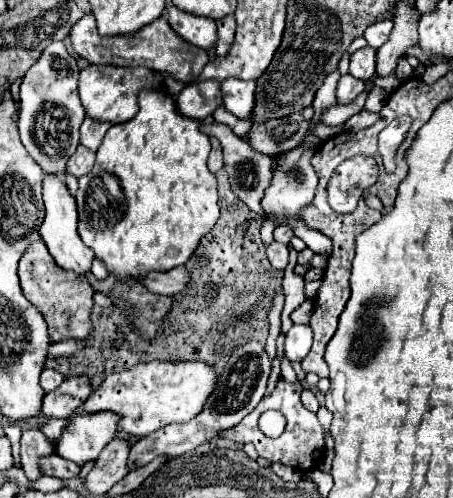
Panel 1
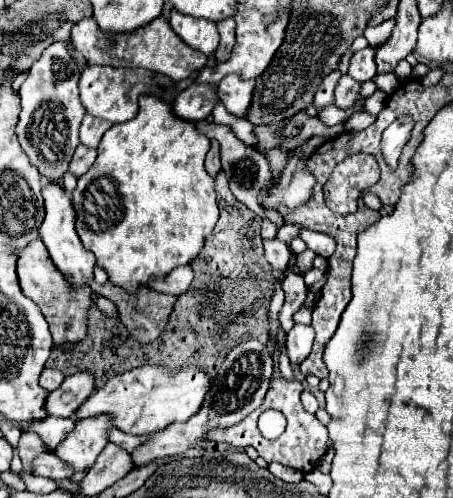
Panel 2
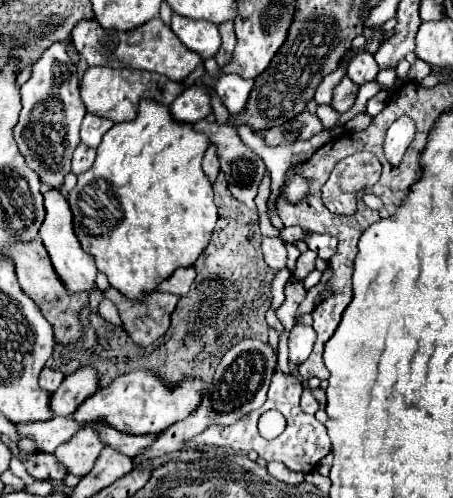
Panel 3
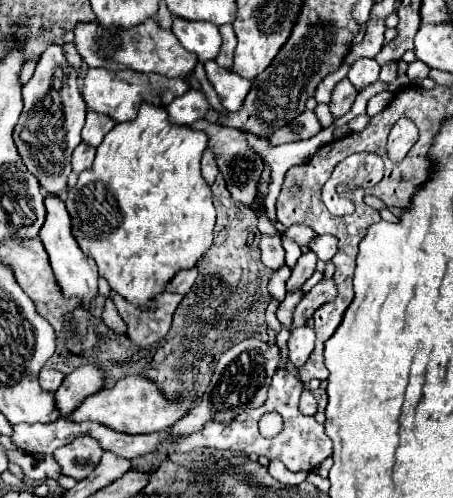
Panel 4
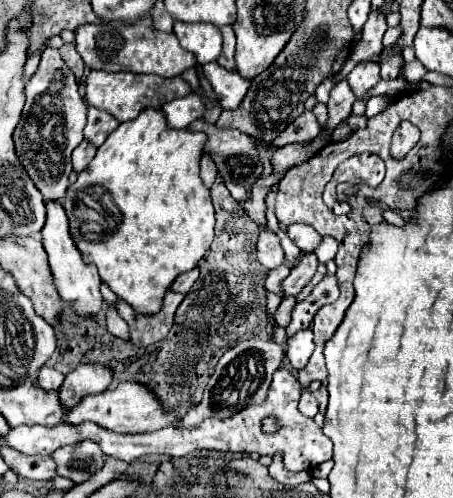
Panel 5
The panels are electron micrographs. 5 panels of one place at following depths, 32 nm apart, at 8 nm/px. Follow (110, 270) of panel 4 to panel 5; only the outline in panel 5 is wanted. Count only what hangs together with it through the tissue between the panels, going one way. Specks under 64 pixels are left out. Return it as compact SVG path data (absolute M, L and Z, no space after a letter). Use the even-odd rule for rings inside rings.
M144 108L138 118L134 118L132 122L120 124L112 134L108 134L104 144L98 148L92 164L84 172L78 174L78 180L66 192L64 208L68 212L70 232L72 232L72 238L74 238L76 246L78 246L78 250L82 252L84 260L96 264L98 272L100 272L100 278L110 286L110 290L116 296L120 296L122 300L126 300L134 310L138 310L142 314L158 312L160 304L162 304L162 296L168 290L168 284L172 284L172 280L178 276L178 272L188 272L192 266L196 266L198 260L206 254L206 250L212 244L212 238L214 238L214 206L212 206L210 190L204 186L204 182L200 178L200 158L202 158L202 152L204 152L204 144L206 144L204 132L192 132L188 128L182 128L182 130L170 128L162 110Z

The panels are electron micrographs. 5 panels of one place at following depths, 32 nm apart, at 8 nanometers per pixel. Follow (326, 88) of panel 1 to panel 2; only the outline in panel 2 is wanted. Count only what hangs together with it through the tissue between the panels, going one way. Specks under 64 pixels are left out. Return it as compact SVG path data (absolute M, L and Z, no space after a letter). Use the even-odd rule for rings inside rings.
M334 70L332 74L328 74L328 76L322 80L322 84L320 84L320 88L318 88L316 96L314 96L314 106L316 106L318 110L324 108L324 106L334 104L334 88L336 88L340 76L342 76L342 74L340 74L338 70Z

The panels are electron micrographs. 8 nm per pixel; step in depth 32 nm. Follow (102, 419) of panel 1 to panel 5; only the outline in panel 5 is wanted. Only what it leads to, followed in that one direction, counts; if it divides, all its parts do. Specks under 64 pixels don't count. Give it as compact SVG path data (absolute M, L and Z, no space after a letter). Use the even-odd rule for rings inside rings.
M82 440L72 446L62 446L52 454L52 460L58 466L58 474L70 480L84 482L92 472L102 466L102 450L94 440Z

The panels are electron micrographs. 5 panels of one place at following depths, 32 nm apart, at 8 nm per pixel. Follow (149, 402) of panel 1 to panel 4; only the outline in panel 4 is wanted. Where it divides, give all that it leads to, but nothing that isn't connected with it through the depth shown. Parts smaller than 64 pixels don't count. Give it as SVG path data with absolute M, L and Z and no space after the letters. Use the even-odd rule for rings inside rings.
M142 374L120 378L112 388L102 388L100 392L88 396L72 414L70 420L74 422L100 422L116 432L124 434L150 434L150 432L162 432L176 424L180 418L188 414L188 410L196 406L196 392L182 392L178 398L168 398L154 380L148 380Z

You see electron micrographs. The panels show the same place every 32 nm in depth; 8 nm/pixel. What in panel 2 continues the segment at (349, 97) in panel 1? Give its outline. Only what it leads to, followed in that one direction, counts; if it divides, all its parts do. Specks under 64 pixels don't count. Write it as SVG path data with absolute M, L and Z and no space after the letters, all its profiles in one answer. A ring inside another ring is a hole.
M344 74L336 86L336 106L338 108L348 108L356 102L356 98L360 96L360 90L362 90L362 84L358 80L354 80L352 76Z

